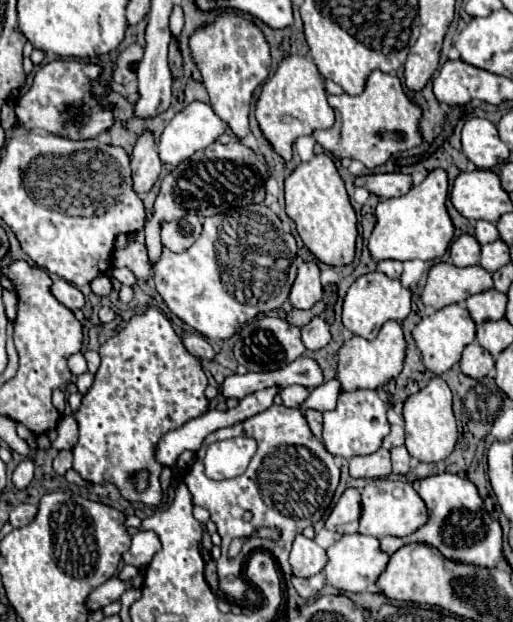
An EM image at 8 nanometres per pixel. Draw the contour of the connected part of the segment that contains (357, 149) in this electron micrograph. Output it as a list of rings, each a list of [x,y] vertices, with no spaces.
[[[374,70],[364,86],[364,92],[358,96],[328,96],[328,104],[336,114],[336,124],[328,130],[314,130],[314,140],[336,158],[354,158],[364,162],[366,168],[376,168],[386,164],[386,160],[408,148],[414,148],[422,142],[418,134],[418,120],[422,116],[420,108],[414,106],[402,90],[402,84],[396,76]]]

